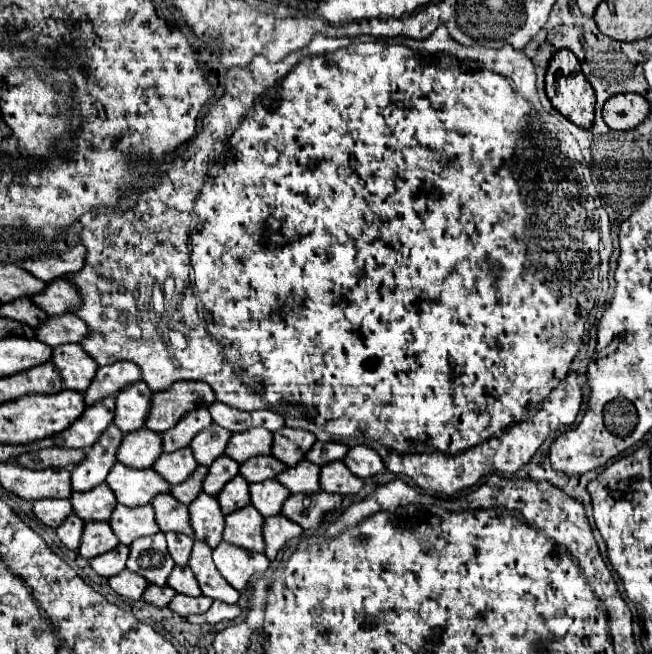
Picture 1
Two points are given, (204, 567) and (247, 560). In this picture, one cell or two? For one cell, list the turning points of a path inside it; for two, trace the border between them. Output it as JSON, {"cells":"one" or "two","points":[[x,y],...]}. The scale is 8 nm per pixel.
{"cells":"two","points":[[213,549],[214,564],[216,565],[218,572],[220,572],[220,574],[239,593],[241,593],[241,595]]}

